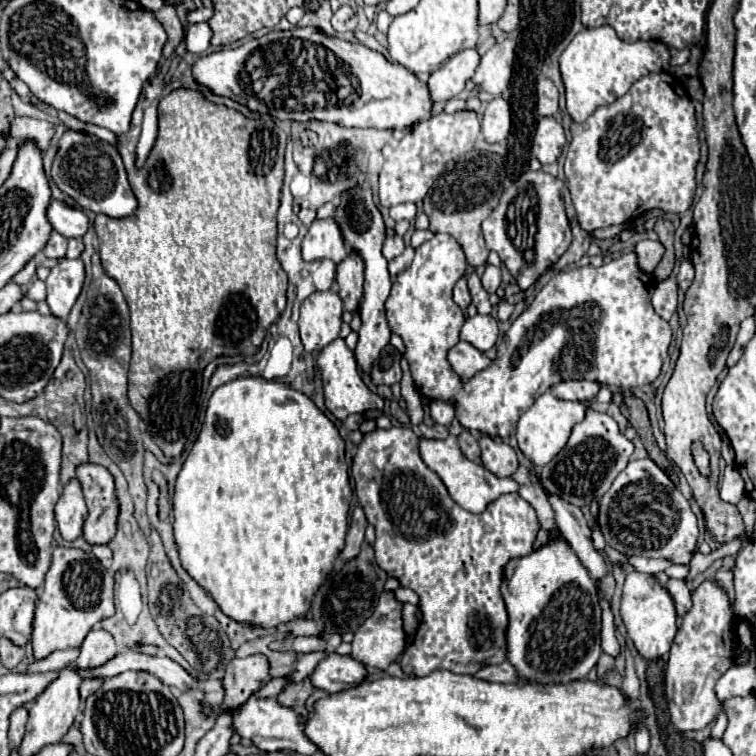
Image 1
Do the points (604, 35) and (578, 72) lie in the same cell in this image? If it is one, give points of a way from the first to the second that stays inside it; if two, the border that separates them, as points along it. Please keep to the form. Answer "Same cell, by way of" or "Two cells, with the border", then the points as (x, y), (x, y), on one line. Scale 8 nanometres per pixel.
Same cell, by way of (599, 63)

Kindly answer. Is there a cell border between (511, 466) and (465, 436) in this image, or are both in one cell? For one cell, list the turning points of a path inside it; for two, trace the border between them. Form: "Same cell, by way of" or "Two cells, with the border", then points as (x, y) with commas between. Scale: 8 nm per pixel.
Two cells, with the border (478, 436), (478, 443), (481, 449), (479, 462)

